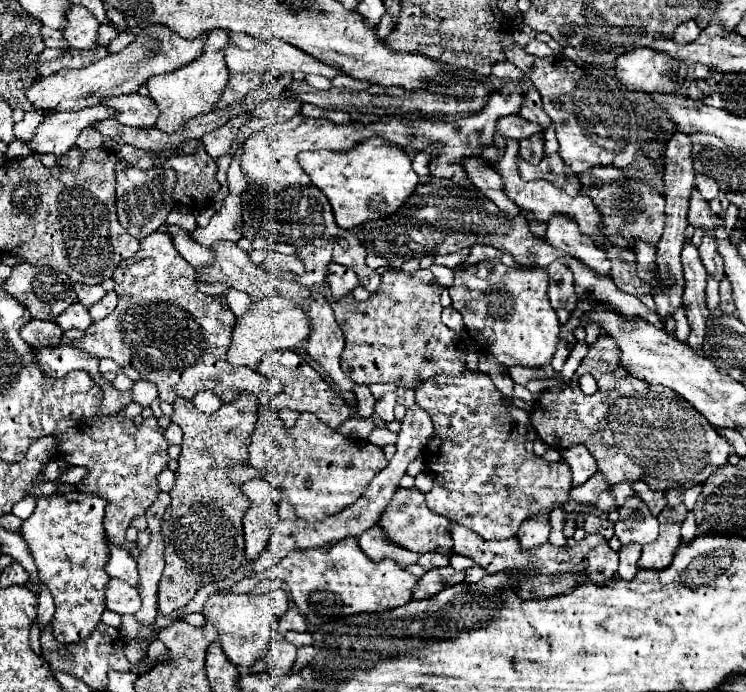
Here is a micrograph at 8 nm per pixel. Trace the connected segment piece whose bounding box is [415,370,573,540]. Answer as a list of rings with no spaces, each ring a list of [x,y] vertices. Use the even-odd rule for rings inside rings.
[[[465,370],[459,378],[429,378],[415,390],[415,402],[427,410],[435,424],[435,436],[425,448],[427,468],[435,480],[433,488],[425,494],[431,512],[463,524],[485,540],[507,540],[517,534],[523,520],[541,512],[551,512],[551,508],[569,502],[569,492],[573,488],[571,468],[563,460],[545,462],[543,458],[527,452],[525,437],[518,433],[513,418],[503,406],[503,394],[495,388],[487,374],[473,374]]]

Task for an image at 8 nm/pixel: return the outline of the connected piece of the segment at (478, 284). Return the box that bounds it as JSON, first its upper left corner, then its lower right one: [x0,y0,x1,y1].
[449,260,561,368]

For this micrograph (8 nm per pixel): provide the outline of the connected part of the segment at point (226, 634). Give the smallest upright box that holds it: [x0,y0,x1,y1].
[203,588,289,668]

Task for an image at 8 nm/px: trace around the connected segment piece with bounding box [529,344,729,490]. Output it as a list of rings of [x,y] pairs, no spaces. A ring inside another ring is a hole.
[[[595,344],[595,348],[591,348],[591,352],[581,360],[575,376],[577,378],[571,382],[543,390],[539,400],[533,404],[529,418],[539,438],[555,450],[567,450],[575,444],[585,444],[595,458],[599,472],[607,476],[611,486],[625,480],[643,480],[655,490],[689,488],[691,484],[705,482],[717,468],[727,464],[729,442],[717,434],[707,418],[669,388],[635,380],[625,368],[619,368],[619,348],[615,348],[615,344]],[[583,374],[591,374],[597,380],[599,388],[593,396],[583,394],[577,384],[579,376]]]

